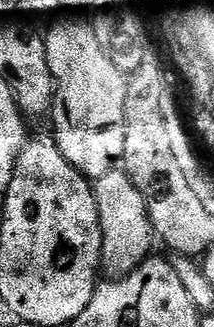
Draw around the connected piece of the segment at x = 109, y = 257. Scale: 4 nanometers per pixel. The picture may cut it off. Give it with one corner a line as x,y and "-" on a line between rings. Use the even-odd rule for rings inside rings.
115,168
104,172
104,176
93,179
96,208
100,212
102,232
102,270
110,280
127,278
137,266
151,257
150,250
156,243
154,225
148,216
148,204
140,196
140,188
132,184
125,169

